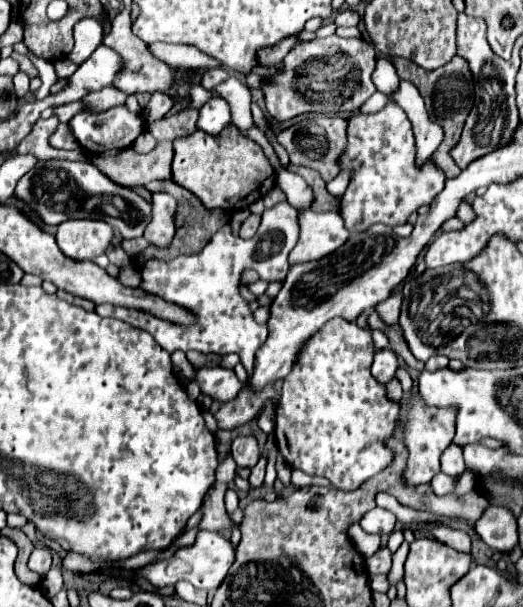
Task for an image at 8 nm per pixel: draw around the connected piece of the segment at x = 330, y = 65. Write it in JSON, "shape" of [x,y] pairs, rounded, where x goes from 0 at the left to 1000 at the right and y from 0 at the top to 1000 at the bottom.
{"shape":[[[598,64],[568,71],[541,97],[526,124],[503,127],[503,157],[511,183],[526,199],[553,199],[576,186],[648,186],[686,183],[686,176],[717,153],[709,120],[717,114],[717,81],[702,68],[679,64],[679,97],[648,97],[644,71],[629,64]]]}

